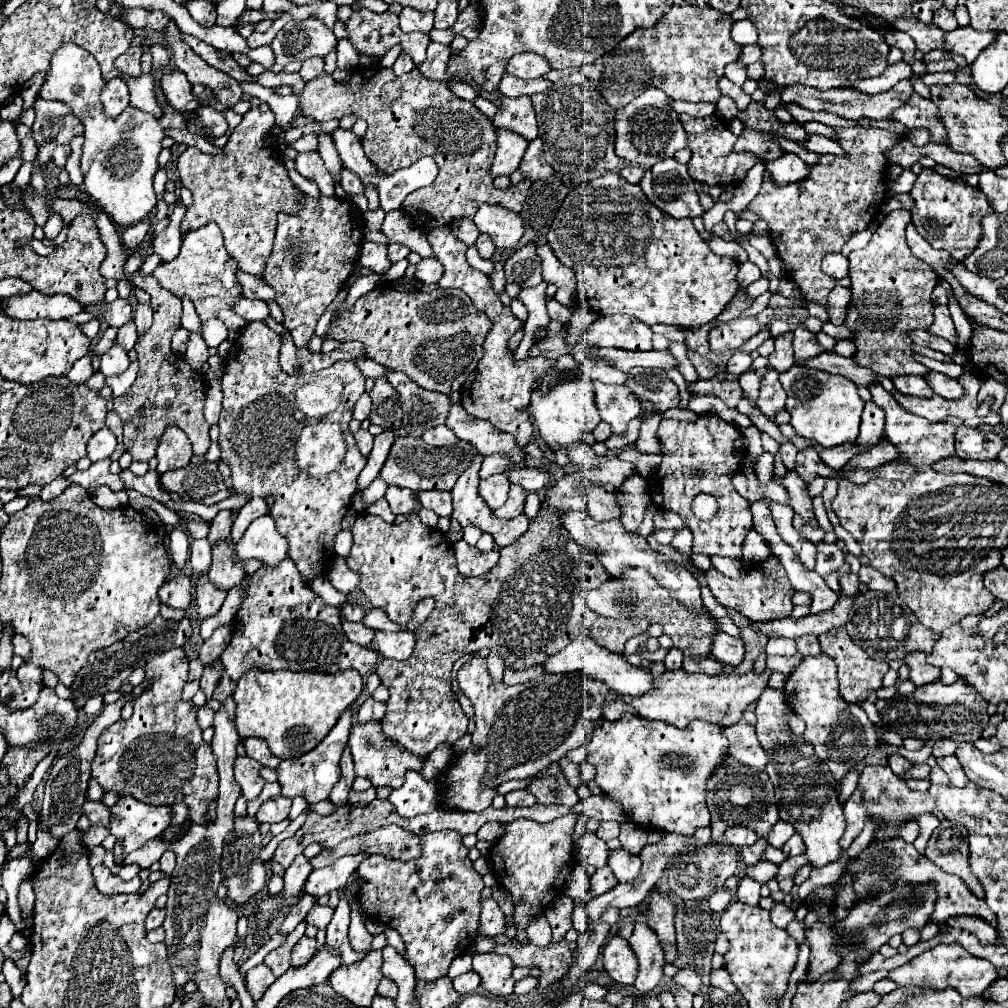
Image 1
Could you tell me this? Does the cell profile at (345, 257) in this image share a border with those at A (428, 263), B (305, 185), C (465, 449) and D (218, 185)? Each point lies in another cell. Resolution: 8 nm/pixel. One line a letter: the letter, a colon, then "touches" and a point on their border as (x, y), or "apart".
A: apart
B: touches (312, 197)
C: apart
D: touches (275, 232)

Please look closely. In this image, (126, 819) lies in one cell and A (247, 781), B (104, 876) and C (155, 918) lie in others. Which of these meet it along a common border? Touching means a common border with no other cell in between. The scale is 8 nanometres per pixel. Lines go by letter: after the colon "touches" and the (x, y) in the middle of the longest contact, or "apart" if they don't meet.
A: apart
B: apart
C: apart

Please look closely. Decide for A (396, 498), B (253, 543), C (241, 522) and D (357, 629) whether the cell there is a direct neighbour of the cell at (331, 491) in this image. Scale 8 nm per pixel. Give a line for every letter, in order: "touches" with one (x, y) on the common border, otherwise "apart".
A: apart
B: touches (279, 532)
C: touches (260, 497)
D: apart

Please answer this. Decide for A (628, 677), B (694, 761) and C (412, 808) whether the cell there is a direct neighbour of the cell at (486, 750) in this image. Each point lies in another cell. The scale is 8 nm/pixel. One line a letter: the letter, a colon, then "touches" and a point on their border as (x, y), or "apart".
A: touches (588, 676)
B: touches (591, 730)
C: touches (437, 794)

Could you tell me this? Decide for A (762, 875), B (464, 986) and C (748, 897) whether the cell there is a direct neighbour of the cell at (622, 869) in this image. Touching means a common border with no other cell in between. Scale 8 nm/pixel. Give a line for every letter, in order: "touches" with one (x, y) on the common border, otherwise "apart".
A: apart
B: apart
C: apart

